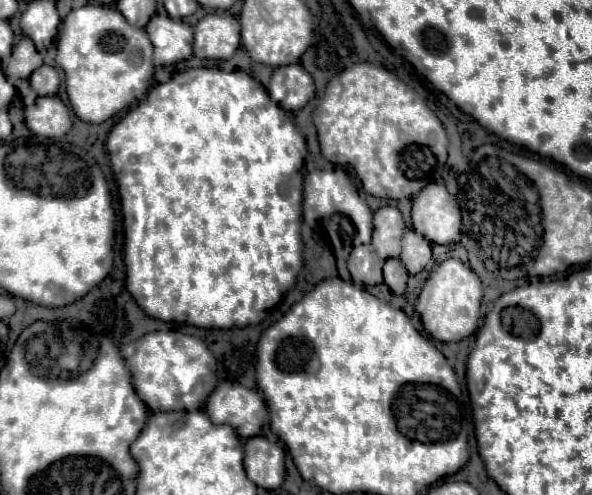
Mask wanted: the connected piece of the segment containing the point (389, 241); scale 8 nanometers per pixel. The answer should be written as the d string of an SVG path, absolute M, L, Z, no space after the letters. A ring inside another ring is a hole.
M381 207L379 211L375 211L373 215L373 249L381 259L391 259L391 257L399 257L401 253L401 237L405 231L405 223L403 217L399 213L397 207Z

